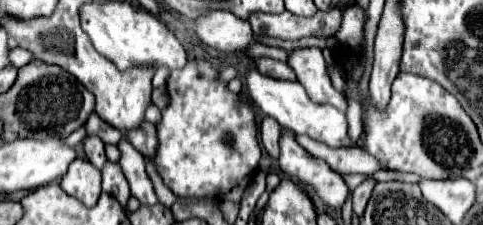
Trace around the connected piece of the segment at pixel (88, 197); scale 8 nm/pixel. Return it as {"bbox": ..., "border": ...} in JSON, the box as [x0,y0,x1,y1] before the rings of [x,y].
{"bbox":[61,158,101,208],"border":[[[75,158],[61,180],[61,188],[91,208],[101,194],[101,172],[89,160]]]}

